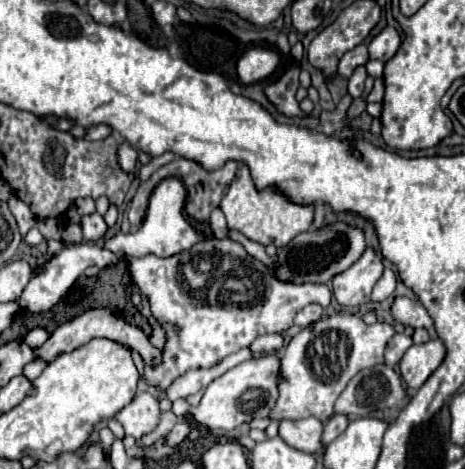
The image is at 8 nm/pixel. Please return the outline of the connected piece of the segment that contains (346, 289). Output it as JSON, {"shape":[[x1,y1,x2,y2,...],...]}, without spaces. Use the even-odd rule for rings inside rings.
{"shape":[[366,248,358,262,354,262,346,272,342,272,342,276,336,276,332,280,338,304,360,306,370,302,372,288,382,276,382,272,382,258,374,252,374,248]]}

